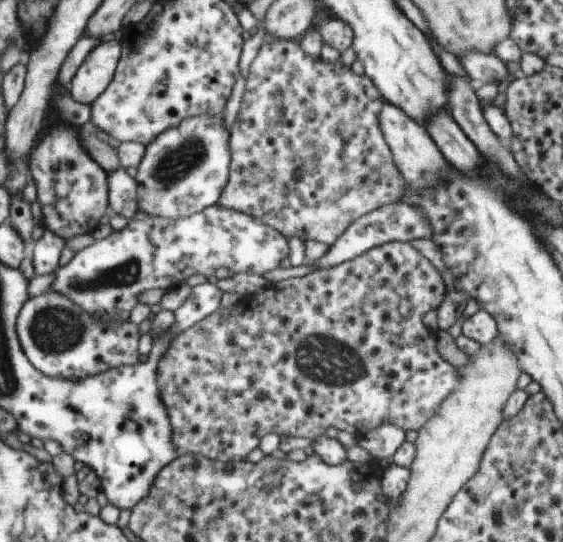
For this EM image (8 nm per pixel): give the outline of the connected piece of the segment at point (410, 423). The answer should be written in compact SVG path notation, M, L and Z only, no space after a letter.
M391 241L370 248L357 258L342 262L337 266L314 269L313 272L309 272L305 276L291 277L274 284L265 283L256 297L253 296L249 306L237 302L229 307L219 307L213 314L209 314L203 322L185 330L183 334L179 334L160 362L159 388L162 390L163 400L169 408L174 423L175 442L178 443L179 451L183 455L204 454L207 458L227 462L246 459L247 454L259 446L259 442L261 442L259 438L263 438L265 434L270 432L275 432L278 436L297 436L313 440L313 438L321 437L327 428L333 426L339 430L351 428L351 432L363 436L365 426L361 426L357 412L359 412L361 404L365 402L365 396L349 396L349 386L329 386L329 384L319 382L315 378L381 378L381 382L377 382L381 392L383 392L383 388L391 388L393 384L403 386L403 388L399 388L399 394L395 398L397 402L401 402L401 400L403 402L401 404L389 404L389 416L381 418L381 420L391 420L393 424L404 431L418 431L424 428L426 422L441 408L442 402L457 388L459 378L461 378L458 369L437 352L437 340L431 338L431 332L423 326L423 314L427 314L429 310L437 310L443 302L443 296L445 296L443 280L441 280L439 272L435 270L431 261L415 250L411 246L411 242Z

